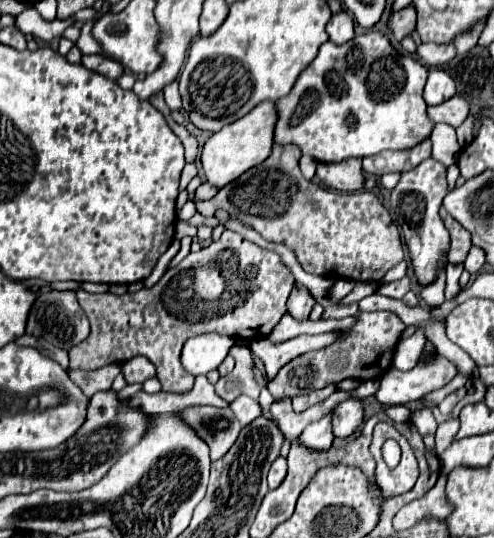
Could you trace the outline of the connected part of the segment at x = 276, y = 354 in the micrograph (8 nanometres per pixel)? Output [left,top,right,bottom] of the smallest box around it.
[251,331,339,381]

